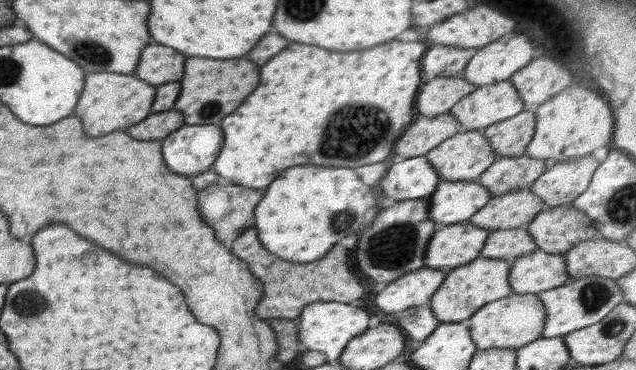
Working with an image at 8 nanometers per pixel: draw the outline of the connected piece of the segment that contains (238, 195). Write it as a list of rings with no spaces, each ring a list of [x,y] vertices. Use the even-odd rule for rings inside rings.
[[[218,183],[211,184],[199,192],[199,212],[207,224],[215,228],[217,240],[229,245],[246,230],[251,229],[255,222],[255,206],[259,204],[259,198],[263,198],[263,189],[252,189],[241,185],[233,184],[220,186]],[[261,190],[261,192],[259,192]]]

